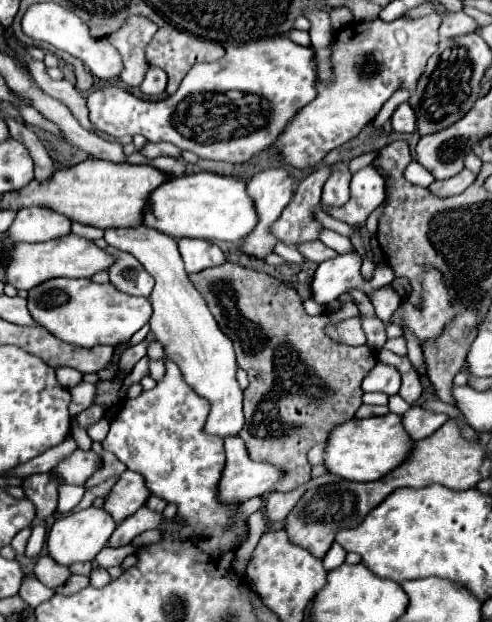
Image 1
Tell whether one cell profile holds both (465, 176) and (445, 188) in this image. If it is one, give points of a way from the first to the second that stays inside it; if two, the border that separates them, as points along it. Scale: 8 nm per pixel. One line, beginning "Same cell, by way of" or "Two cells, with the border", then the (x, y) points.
Same cell, by way of (458, 187)

